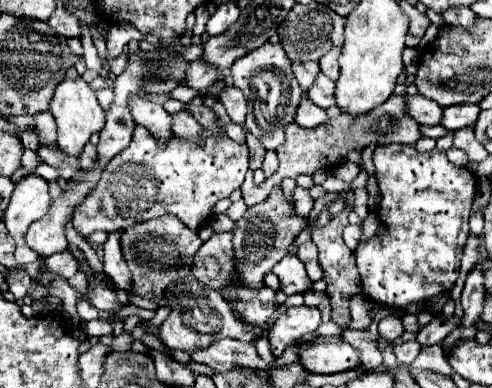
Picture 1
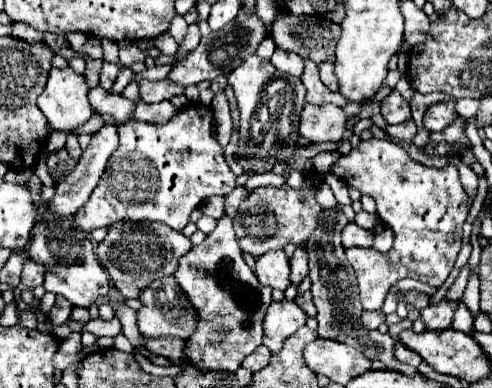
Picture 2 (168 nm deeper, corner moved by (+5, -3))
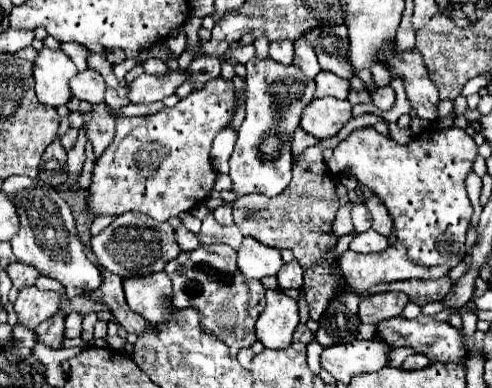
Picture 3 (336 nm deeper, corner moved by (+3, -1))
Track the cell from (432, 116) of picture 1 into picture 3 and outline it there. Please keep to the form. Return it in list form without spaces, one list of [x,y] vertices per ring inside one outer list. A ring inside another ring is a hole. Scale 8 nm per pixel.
[[[383,86],[383,88],[377,88],[373,94],[373,104],[379,108],[379,110],[391,110],[393,104],[395,104],[395,92],[391,86]]]

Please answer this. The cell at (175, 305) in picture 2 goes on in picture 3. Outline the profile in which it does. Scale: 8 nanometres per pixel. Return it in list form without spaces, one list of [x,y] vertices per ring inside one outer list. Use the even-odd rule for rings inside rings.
[[[165,272],[133,276],[123,280],[127,304],[133,312],[141,314],[151,324],[163,324],[175,312],[173,308],[173,286]]]

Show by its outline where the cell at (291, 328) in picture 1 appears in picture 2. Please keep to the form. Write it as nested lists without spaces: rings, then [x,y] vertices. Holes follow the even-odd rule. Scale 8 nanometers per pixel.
[[[291,300],[271,302],[263,320],[263,344],[275,354],[283,348],[283,342],[305,324],[305,312]]]

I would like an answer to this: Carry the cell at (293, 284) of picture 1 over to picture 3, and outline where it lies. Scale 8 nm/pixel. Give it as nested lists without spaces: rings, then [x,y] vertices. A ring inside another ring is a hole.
[[[245,238],[237,254],[237,266],[247,278],[261,280],[265,276],[277,276],[277,270],[281,270],[281,266],[285,264],[281,258],[281,250],[263,246],[253,238]]]

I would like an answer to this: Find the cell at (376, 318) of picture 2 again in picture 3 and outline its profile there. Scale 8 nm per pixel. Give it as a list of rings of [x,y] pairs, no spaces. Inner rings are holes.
[[[399,292],[363,296],[359,304],[359,318],[365,324],[379,324],[387,318],[399,316],[407,302],[409,302],[407,294],[399,294]]]

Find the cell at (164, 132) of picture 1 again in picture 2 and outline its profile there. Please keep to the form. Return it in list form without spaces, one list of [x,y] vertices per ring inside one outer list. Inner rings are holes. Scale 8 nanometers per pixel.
[[[101,86],[89,88],[89,104],[93,106],[93,110],[99,110],[99,112],[115,116],[121,124],[129,120],[131,108],[135,108],[135,102],[131,102],[131,100],[119,96],[119,94],[105,92]]]

